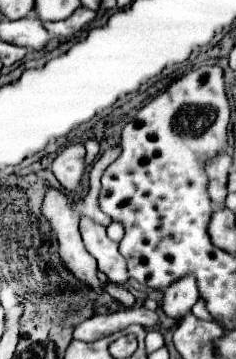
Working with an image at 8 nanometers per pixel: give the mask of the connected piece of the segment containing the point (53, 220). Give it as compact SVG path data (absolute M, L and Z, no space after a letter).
M110 147L110 149L104 151L102 157L90 167L86 197L82 197L82 199L68 199L62 191L48 187L48 191L46 191L46 195L44 195L44 201L42 201L42 207L40 207L40 213L48 219L48 223L50 223L50 227L52 227L52 233L56 235L56 241L58 241L58 257L60 257L64 269L66 269L74 279L78 279L80 283L84 283L88 289L92 289L92 291L98 293L98 295L104 293L104 287L102 287L102 283L100 283L98 277L96 277L98 265L96 265L96 259L86 251L78 227L80 227L80 219L82 219L82 217L90 217L92 221L96 221L96 223L100 223L100 225L104 225L104 227L110 225L110 217L104 215L104 213L100 211L100 207L98 207L98 191L100 191L100 175L102 175L102 171L104 171L110 163L114 163L118 157L120 157L120 147Z

